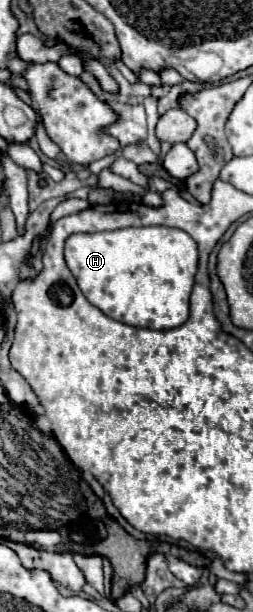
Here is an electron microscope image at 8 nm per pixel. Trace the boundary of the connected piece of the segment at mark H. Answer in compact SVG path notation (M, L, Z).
M149 226L121 228L97 234L71 234L65 242L65 262L71 274L77 278L77 284L85 298L117 322L137 328L171 330L189 318L189 296L197 272L197 244L187 232L179 228Z

